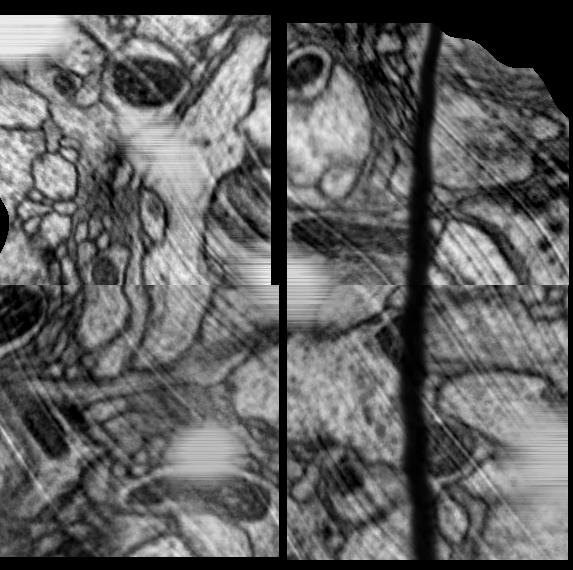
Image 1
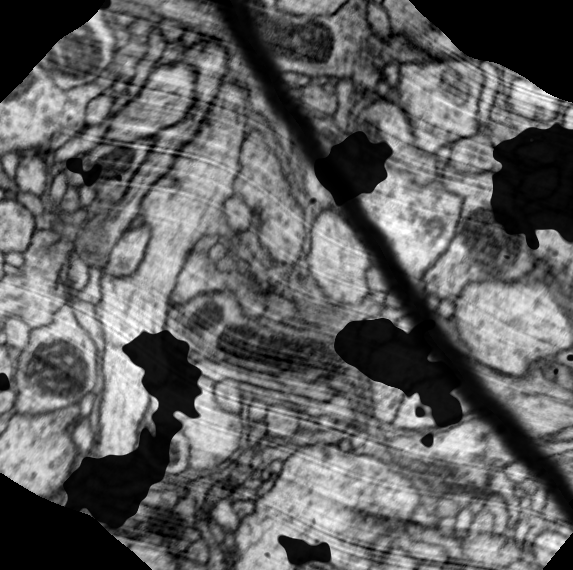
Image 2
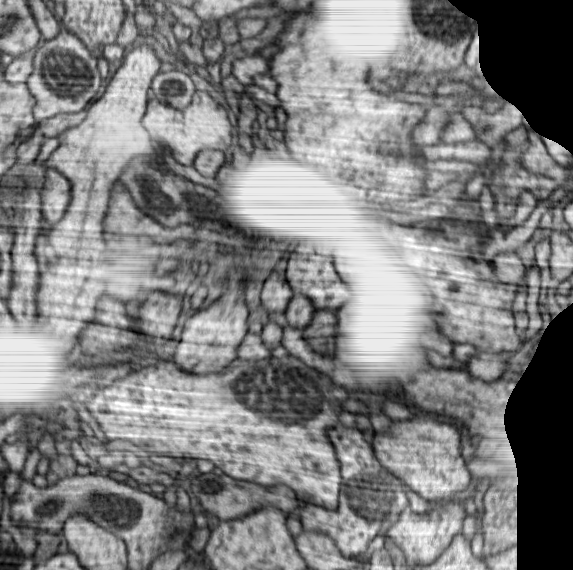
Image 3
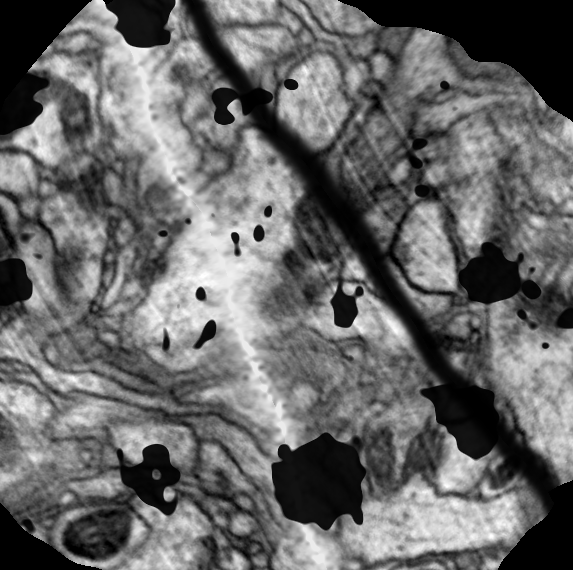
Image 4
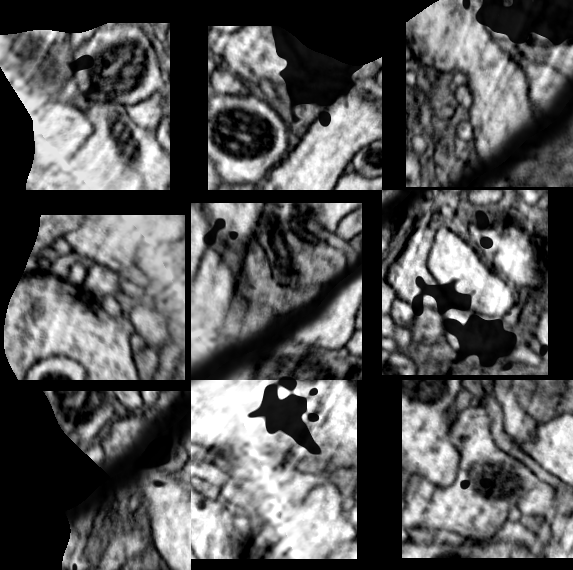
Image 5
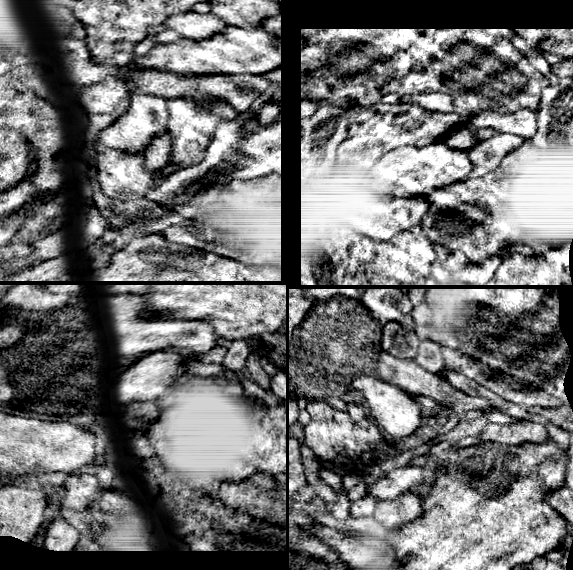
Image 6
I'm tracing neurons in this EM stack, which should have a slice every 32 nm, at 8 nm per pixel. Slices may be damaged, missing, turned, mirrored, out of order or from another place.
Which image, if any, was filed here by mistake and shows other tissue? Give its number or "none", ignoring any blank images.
6

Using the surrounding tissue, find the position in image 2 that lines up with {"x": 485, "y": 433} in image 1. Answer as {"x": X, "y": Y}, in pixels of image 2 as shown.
{"x": 513, "y": 284}

